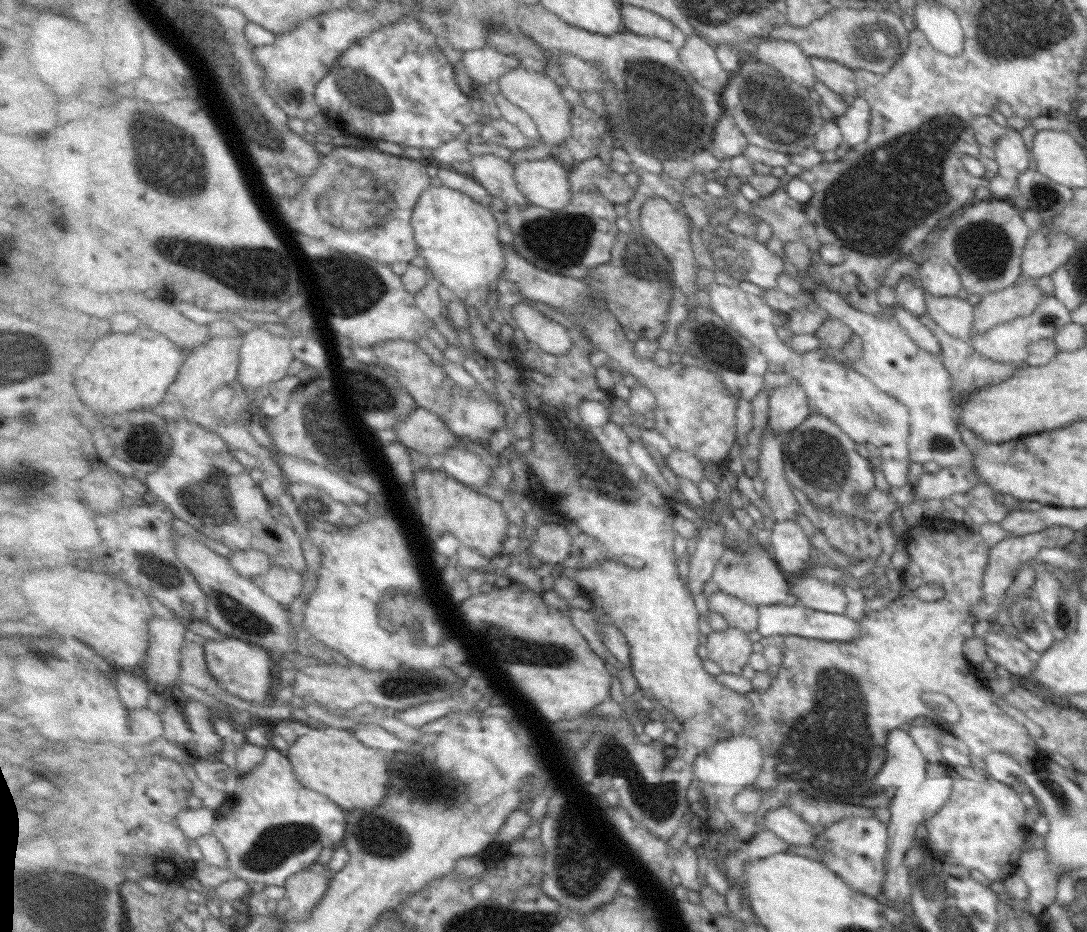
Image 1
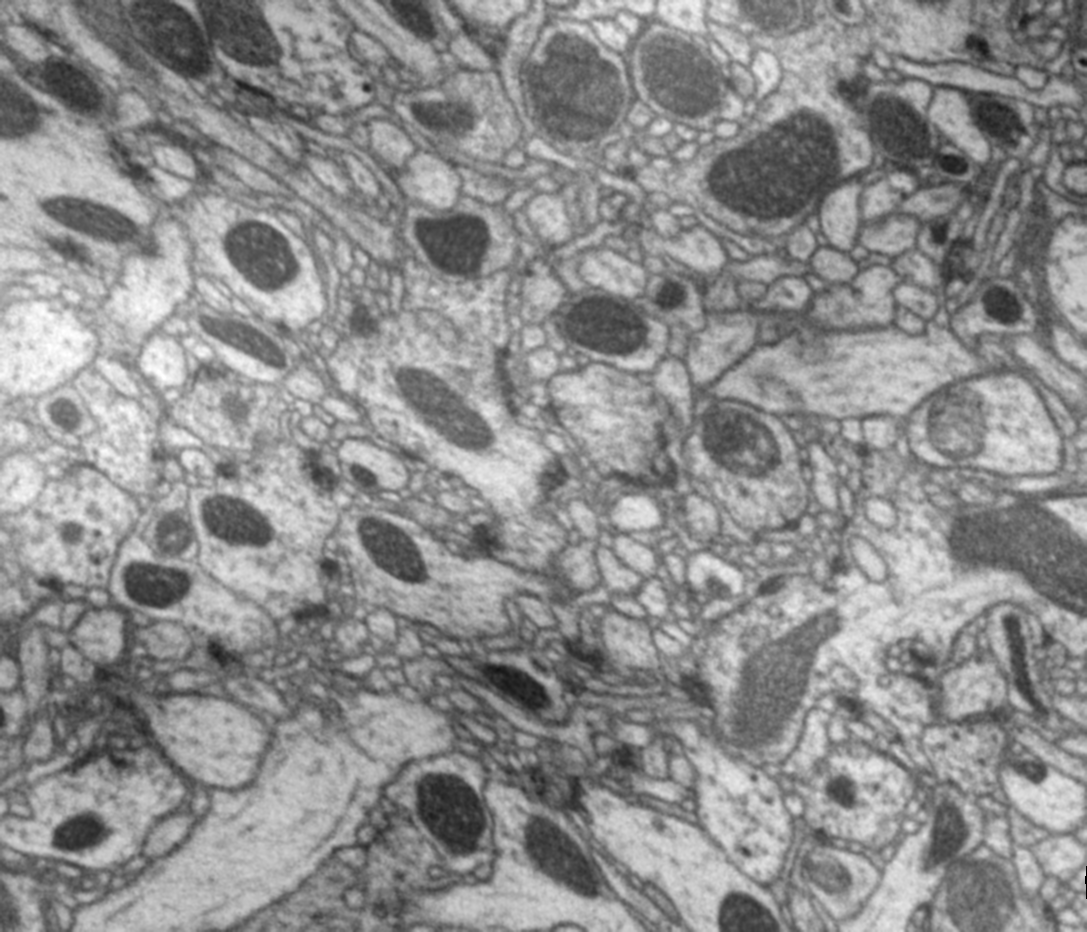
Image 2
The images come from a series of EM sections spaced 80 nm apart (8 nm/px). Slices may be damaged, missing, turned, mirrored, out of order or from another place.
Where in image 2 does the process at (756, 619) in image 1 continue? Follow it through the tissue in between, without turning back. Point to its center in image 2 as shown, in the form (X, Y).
(622, 580)

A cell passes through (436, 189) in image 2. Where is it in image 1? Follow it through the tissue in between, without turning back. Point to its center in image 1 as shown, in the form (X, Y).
(545, 182)

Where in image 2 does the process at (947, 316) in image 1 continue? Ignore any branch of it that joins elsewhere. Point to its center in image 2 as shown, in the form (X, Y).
(828, 264)

